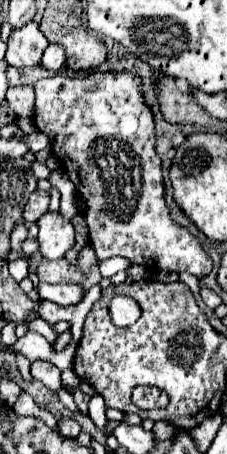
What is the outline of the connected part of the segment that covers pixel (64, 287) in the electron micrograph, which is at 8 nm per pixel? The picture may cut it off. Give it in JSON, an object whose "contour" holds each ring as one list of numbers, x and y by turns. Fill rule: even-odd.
{"contour":[[40,282,38,286,40,297,61,306,75,305,82,300,84,288,80,284,48,284]]}

